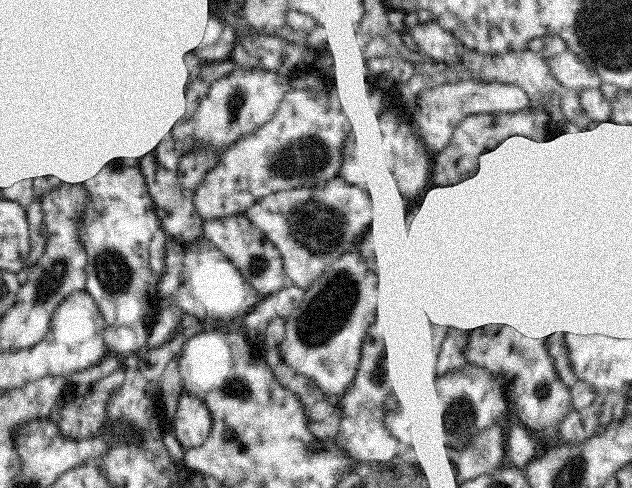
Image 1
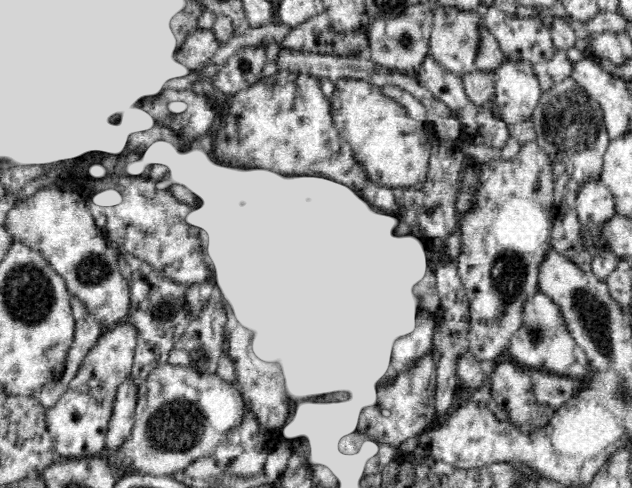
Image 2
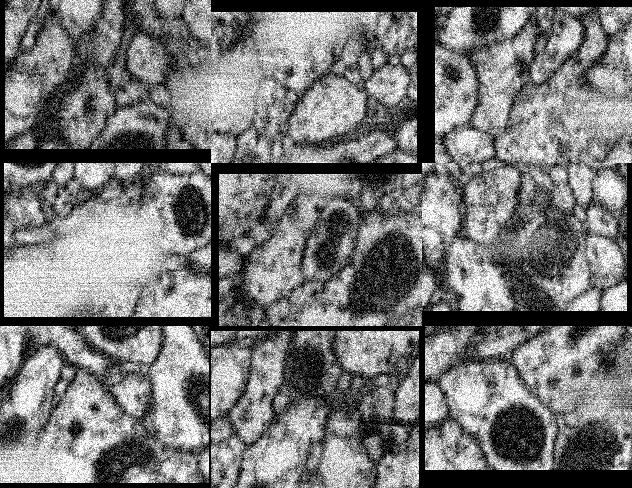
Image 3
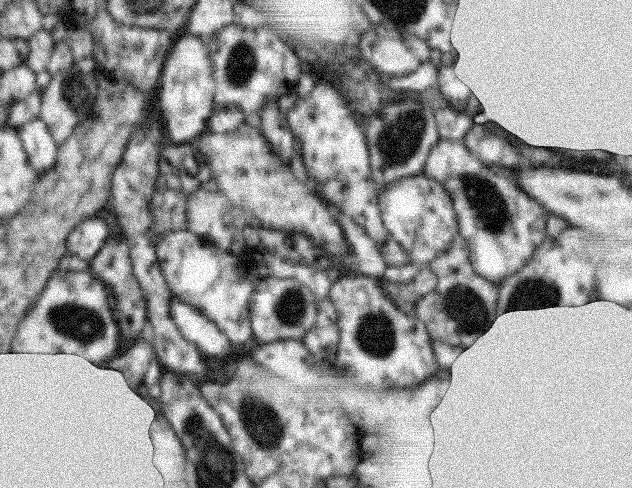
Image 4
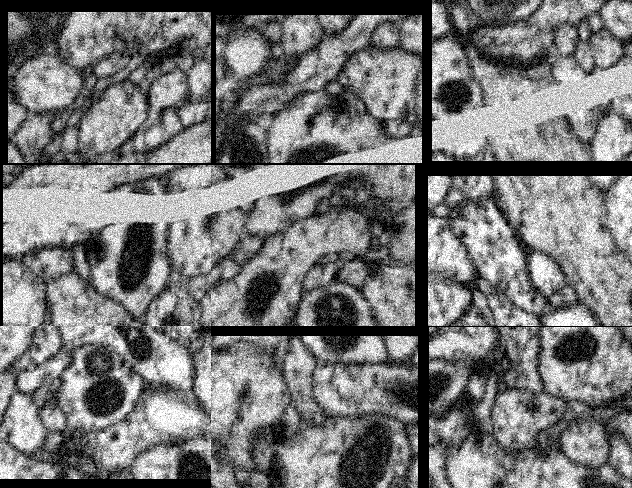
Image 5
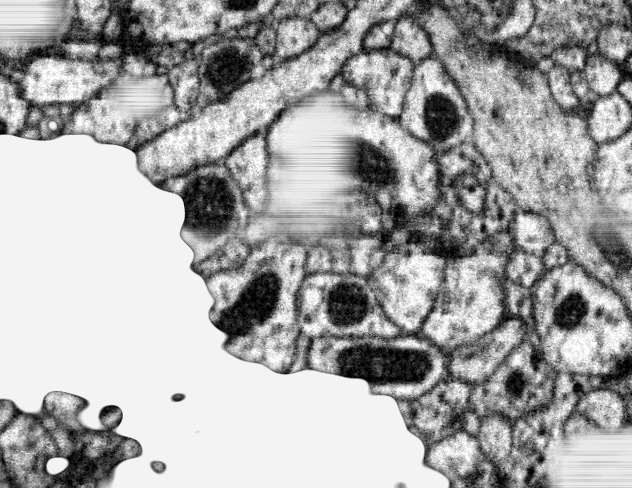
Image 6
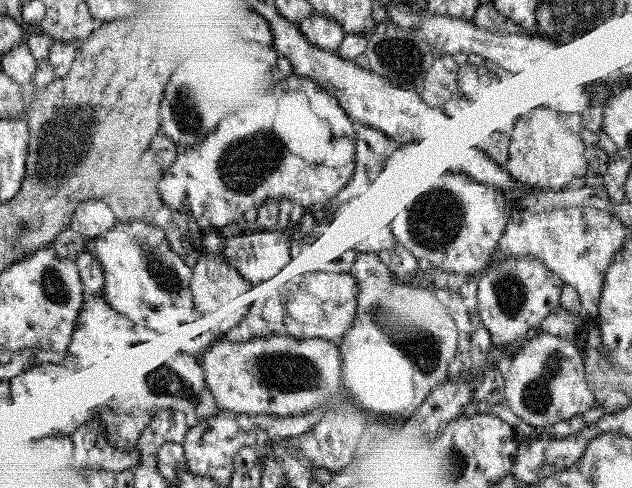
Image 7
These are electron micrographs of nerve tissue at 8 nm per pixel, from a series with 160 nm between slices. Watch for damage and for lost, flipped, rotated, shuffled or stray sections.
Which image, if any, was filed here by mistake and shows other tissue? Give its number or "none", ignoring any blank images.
none

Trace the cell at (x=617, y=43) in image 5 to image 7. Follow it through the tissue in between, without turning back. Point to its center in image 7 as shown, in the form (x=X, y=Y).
(x=19, y=64)

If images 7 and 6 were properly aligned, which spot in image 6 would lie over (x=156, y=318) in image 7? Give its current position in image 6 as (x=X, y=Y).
(x=471, y=324)

